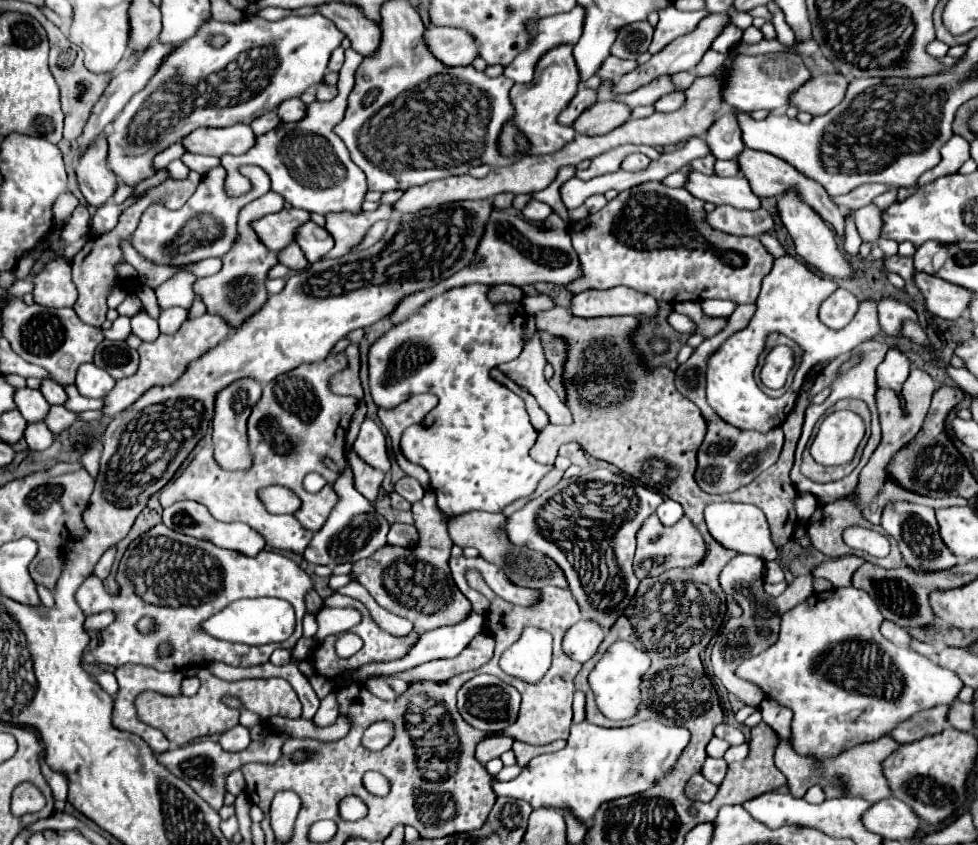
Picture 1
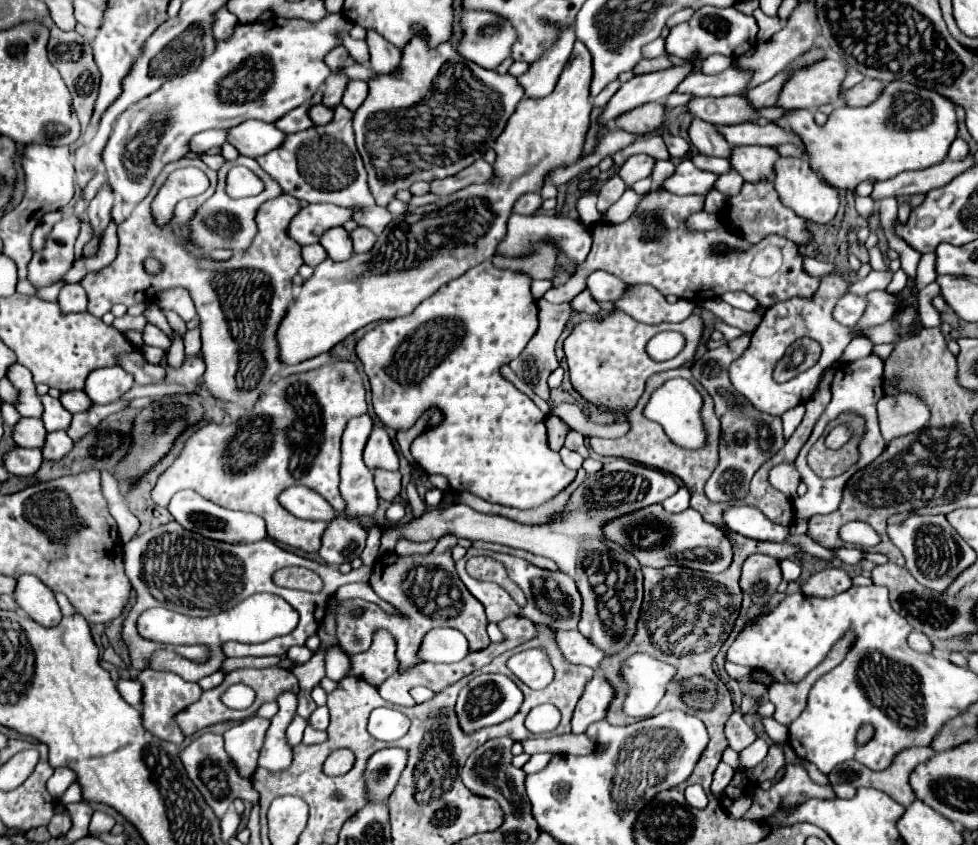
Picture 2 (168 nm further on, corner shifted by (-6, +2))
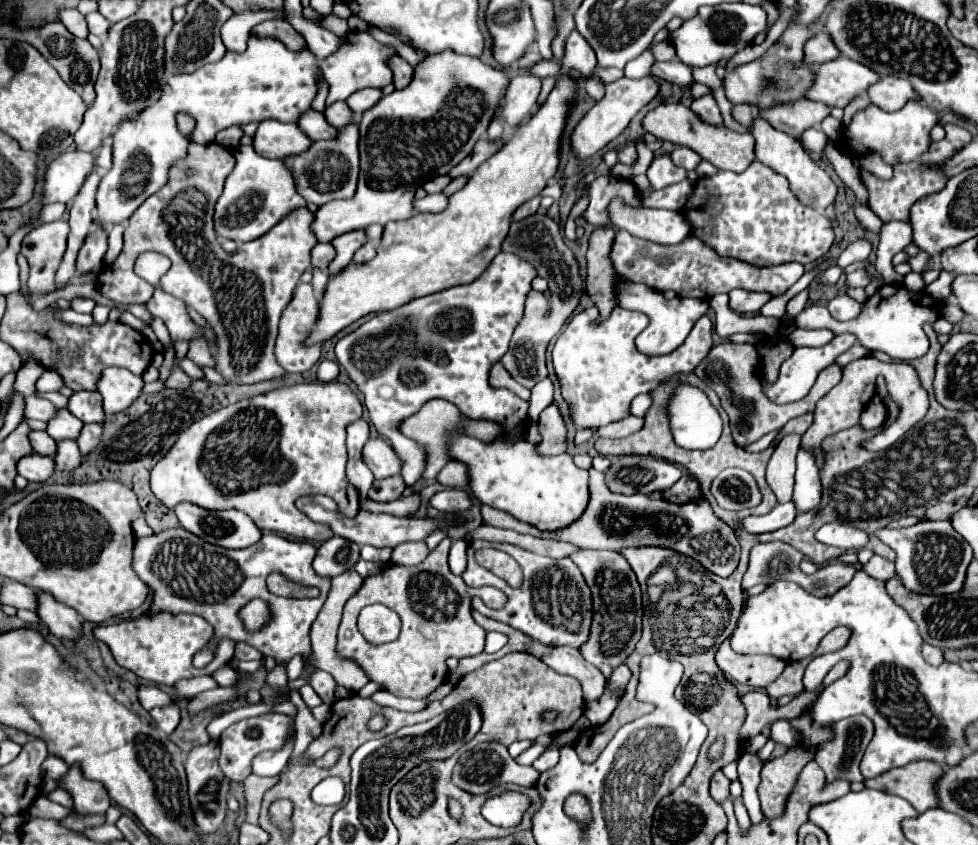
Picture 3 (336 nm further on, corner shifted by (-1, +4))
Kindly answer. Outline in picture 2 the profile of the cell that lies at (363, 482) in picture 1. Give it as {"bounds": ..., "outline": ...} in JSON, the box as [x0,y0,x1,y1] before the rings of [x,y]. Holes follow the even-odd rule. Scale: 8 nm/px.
{"bounds":[374,470,402,502],"outline":[[[376,470],[374,474],[374,482],[376,482],[376,490],[378,490],[378,496],[386,502],[392,502],[398,494],[400,494],[400,488],[402,488],[402,476],[400,472],[386,472],[386,470]]]}

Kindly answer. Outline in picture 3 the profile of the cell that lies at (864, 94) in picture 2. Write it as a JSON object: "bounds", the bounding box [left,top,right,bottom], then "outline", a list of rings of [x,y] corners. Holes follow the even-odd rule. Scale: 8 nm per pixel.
{"bounds":[869,76,917,112],"outline":[[[883,76],[879,82],[875,82],[869,90],[869,100],[871,104],[893,112],[903,108],[903,104],[911,98],[917,98],[915,90],[911,88],[911,84],[907,84],[907,80],[903,78],[895,78],[895,76]]]}

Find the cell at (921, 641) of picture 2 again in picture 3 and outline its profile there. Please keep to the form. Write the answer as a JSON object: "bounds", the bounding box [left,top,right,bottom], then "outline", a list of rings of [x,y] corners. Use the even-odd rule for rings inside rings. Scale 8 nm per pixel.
{"bounds":[921,644,943,664],"outline":[[[923,644],[921,654],[923,654],[923,658],[925,658],[929,664],[941,664],[941,662],[943,662],[943,652],[941,652],[941,648],[935,648],[935,646],[931,646],[931,644]]]}

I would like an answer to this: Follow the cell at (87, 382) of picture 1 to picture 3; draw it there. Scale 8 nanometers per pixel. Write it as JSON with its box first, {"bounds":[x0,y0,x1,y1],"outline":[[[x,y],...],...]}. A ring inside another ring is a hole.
{"bounds":[97,368,143,414],"outline":[[[105,368],[97,382],[97,392],[103,396],[103,410],[107,414],[129,408],[141,394],[141,388],[143,378],[125,368]]]}

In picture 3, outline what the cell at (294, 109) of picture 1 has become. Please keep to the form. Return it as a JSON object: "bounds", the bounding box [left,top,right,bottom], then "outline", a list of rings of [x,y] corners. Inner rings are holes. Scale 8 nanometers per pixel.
{"bounds":[323,102,353,128],"outline":[[[335,102],[335,104],[327,106],[323,114],[325,114],[327,122],[329,122],[331,126],[335,126],[335,128],[343,128],[345,124],[353,122],[353,114],[351,114],[351,110],[347,108],[345,102]]]}

